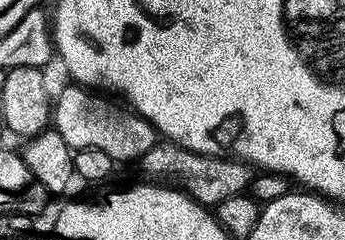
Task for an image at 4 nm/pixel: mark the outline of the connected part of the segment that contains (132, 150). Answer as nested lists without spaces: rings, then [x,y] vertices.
[[[70,84],[57,91],[52,104],[52,124],[71,151],[96,148],[107,153],[115,163],[139,161],[148,148],[158,141],[157,130],[132,110],[118,108],[94,95],[83,86]]]

